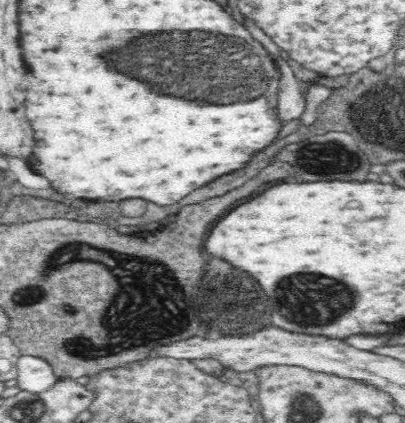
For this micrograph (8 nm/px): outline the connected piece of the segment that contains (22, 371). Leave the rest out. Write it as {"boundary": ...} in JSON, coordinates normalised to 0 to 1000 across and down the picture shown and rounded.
{"boundary":[[[57,837],[42,856],[44,894],[40,898],[49,922],[69,922],[72,929],[96,934],[146,898],[136,891],[126,863],[99,842]]]}

